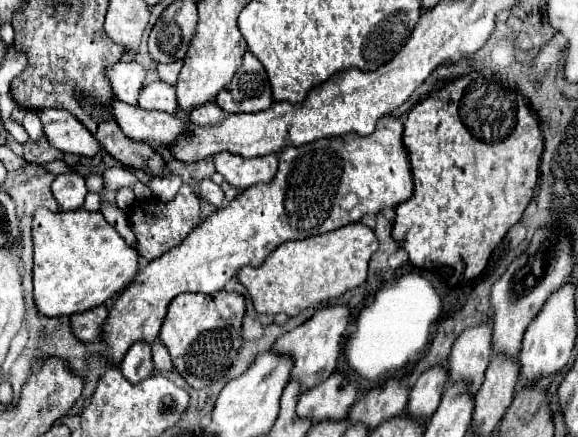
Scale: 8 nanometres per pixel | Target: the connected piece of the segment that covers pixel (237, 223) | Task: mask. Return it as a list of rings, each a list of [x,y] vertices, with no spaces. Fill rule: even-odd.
[[[384,116],[378,120],[376,130],[370,136],[344,134],[342,138],[322,138],[306,146],[286,146],[286,150],[278,154],[280,166],[272,182],[256,184],[242,190],[232,202],[228,202],[228,206],[204,218],[178,246],[174,246],[174,250],[168,250],[156,260],[150,260],[144,270],[138,272],[134,282],[118,294],[118,300],[110,310],[102,332],[104,342],[110,348],[108,360],[120,364],[134,342],[156,340],[162,320],[166,316],[166,308],[178,294],[220,292],[224,284],[232,276],[236,276],[242,266],[260,266],[280,244],[288,240],[302,240],[316,234],[326,234],[346,224],[360,222],[360,218],[366,214],[378,214],[384,208],[396,208],[398,204],[406,202],[412,196],[414,178],[410,170],[410,156],[402,142],[402,132],[404,124],[400,118]],[[348,194],[356,194],[356,204],[352,208],[342,206],[342,200]]]

